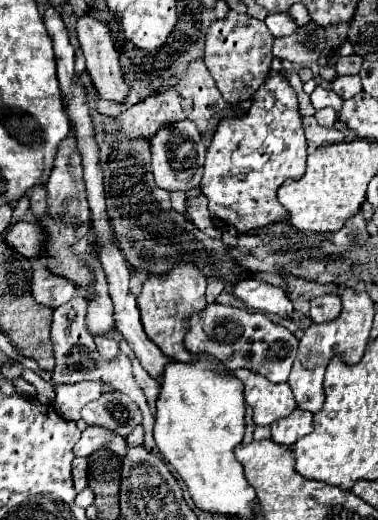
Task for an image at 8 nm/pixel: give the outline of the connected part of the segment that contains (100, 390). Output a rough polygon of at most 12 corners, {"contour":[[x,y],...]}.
{"contour":[[102,381],[56,385],[56,411],[80,419],[88,401],[108,389]]}

